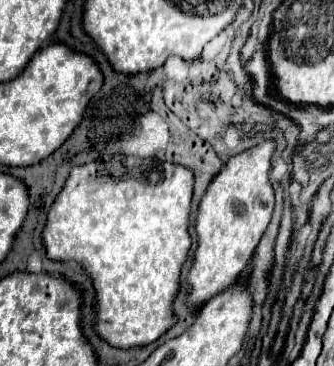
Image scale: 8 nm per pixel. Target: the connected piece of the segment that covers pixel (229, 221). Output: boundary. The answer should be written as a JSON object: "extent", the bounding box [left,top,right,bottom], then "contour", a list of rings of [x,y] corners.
{"extent":[189,139,275,305],"contour":[[[265,139],[255,147],[233,155],[221,169],[219,177],[211,181],[197,213],[199,245],[195,251],[193,269],[189,271],[191,295],[189,303],[203,305],[217,293],[231,285],[249,265],[259,239],[263,237],[273,211],[273,185],[269,183],[271,157],[275,153],[275,139]]]}

